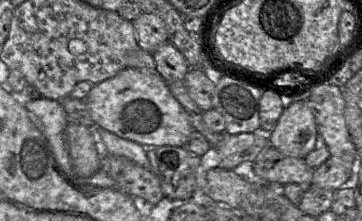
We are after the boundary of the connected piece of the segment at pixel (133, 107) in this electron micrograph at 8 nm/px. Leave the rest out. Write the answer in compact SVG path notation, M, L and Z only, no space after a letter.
M126 68L114 77L95 84L85 102L97 127L134 141L145 149L185 147L194 130L191 116L172 95L168 83L156 69Z

